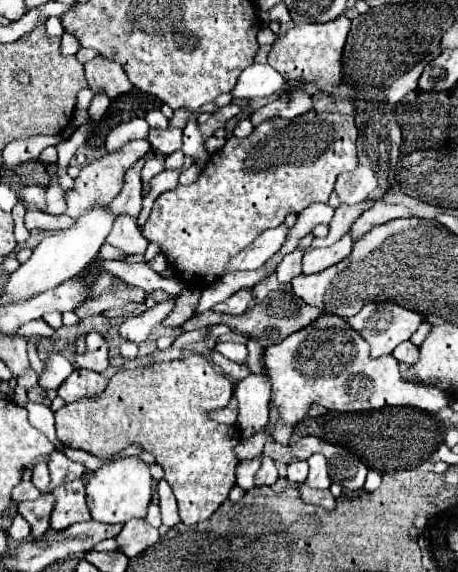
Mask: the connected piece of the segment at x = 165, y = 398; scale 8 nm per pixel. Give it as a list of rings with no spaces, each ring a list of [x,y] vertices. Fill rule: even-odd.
[[[192,355],[192,357],[184,359],[184,361],[168,361],[168,363],[158,363],[158,365],[150,365],[150,367],[120,369],[120,371],[110,379],[108,389],[106,389],[104,395],[100,395],[100,399],[80,399],[80,403],[68,403],[68,405],[64,405],[60,411],[56,411],[56,435],[58,435],[58,439],[60,439],[62,443],[70,445],[72,449],[82,449],[82,451],[88,451],[88,453],[92,453],[92,455],[96,455],[96,457],[112,457],[112,455],[120,453],[122,449],[126,449],[126,447],[130,447],[130,445],[136,443],[138,447],[142,447],[144,451],[148,451],[150,455],[154,455],[156,463],[164,469],[164,479],[170,483],[170,487],[172,487],[172,491],[174,491],[174,497],[176,497],[176,501],[178,501],[178,509],[180,509],[182,523],[194,525],[194,523],[200,523],[200,521],[208,519],[208,517],[228,499],[228,493],[230,493],[230,489],[232,489],[234,483],[236,483],[234,471],[236,471],[236,465],[238,465],[238,457],[236,457],[236,453],[234,453],[234,447],[240,443],[240,431],[238,431],[236,427],[232,427],[232,425],[222,425],[222,423],[216,423],[216,421],[212,421],[212,419],[206,417],[206,411],[224,409],[224,407],[228,405],[228,401],[230,401],[230,397],[232,397],[232,387],[234,387],[232,381],[230,381],[224,373],[216,371],[214,365],[212,365],[208,359],[204,359],[202,355]]]

